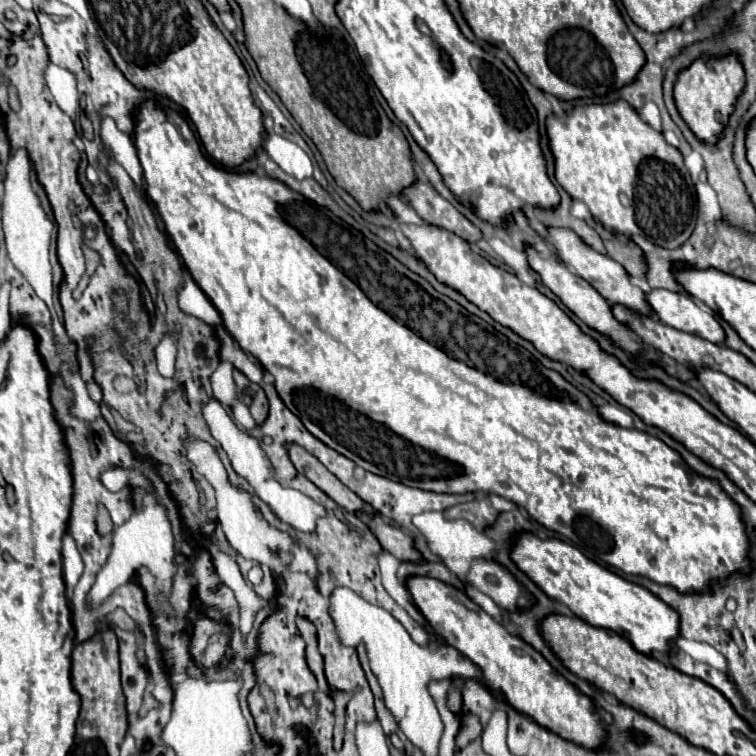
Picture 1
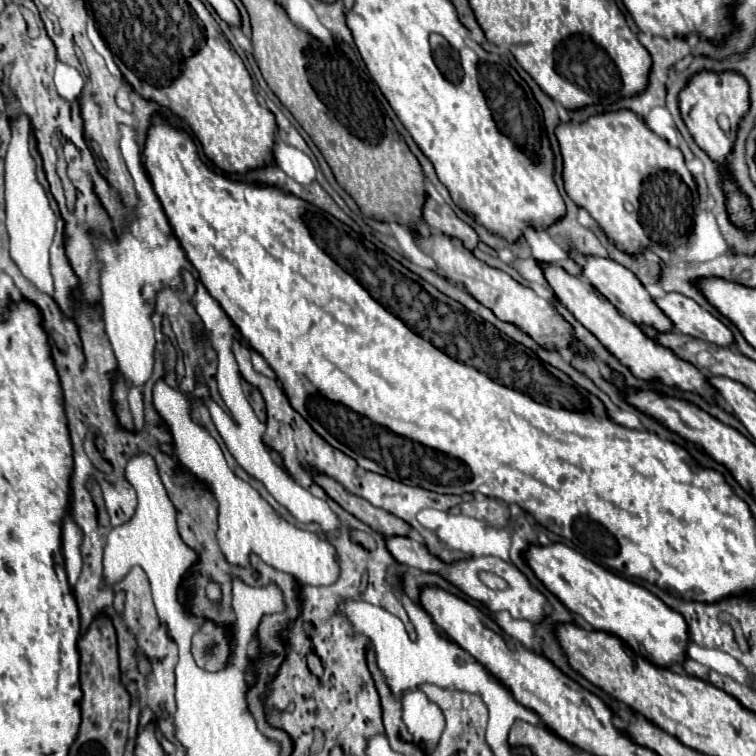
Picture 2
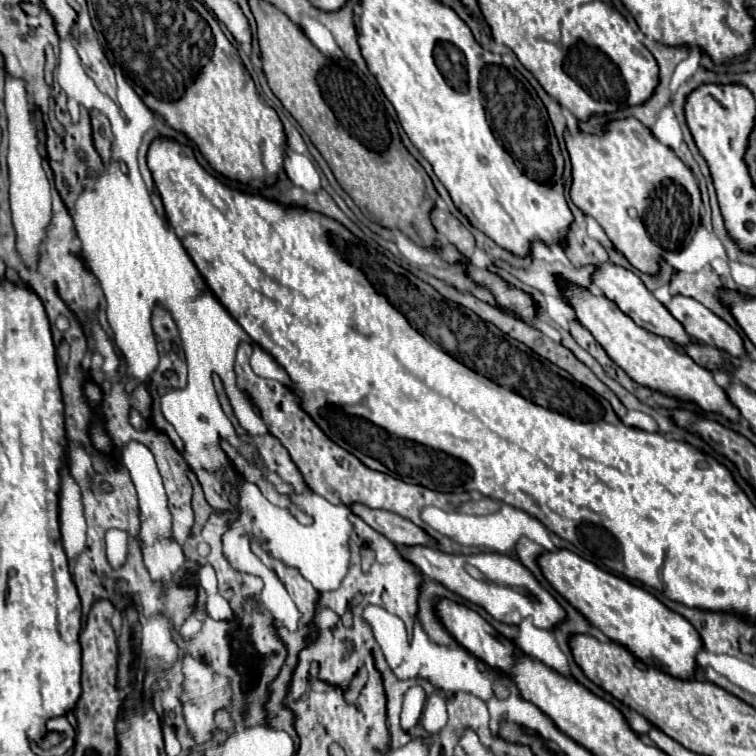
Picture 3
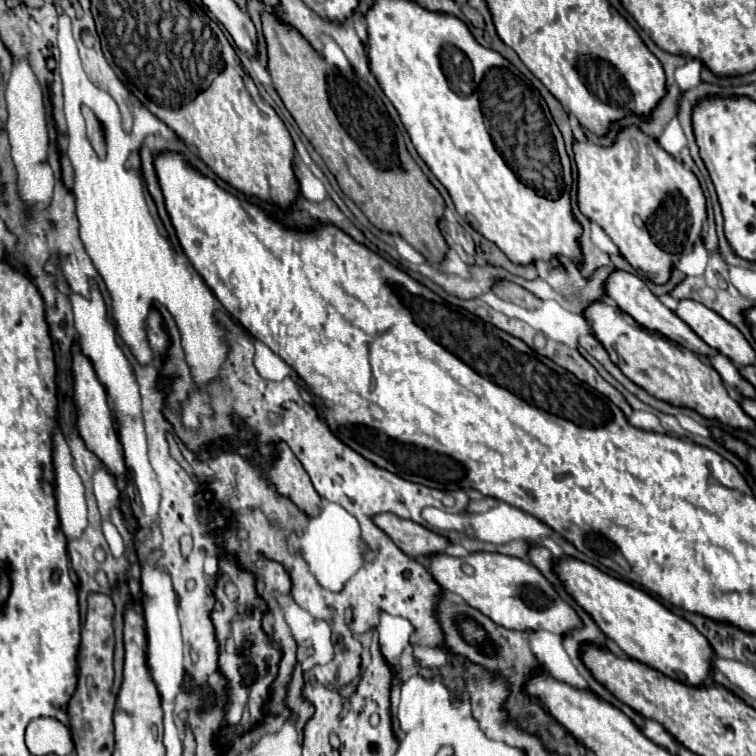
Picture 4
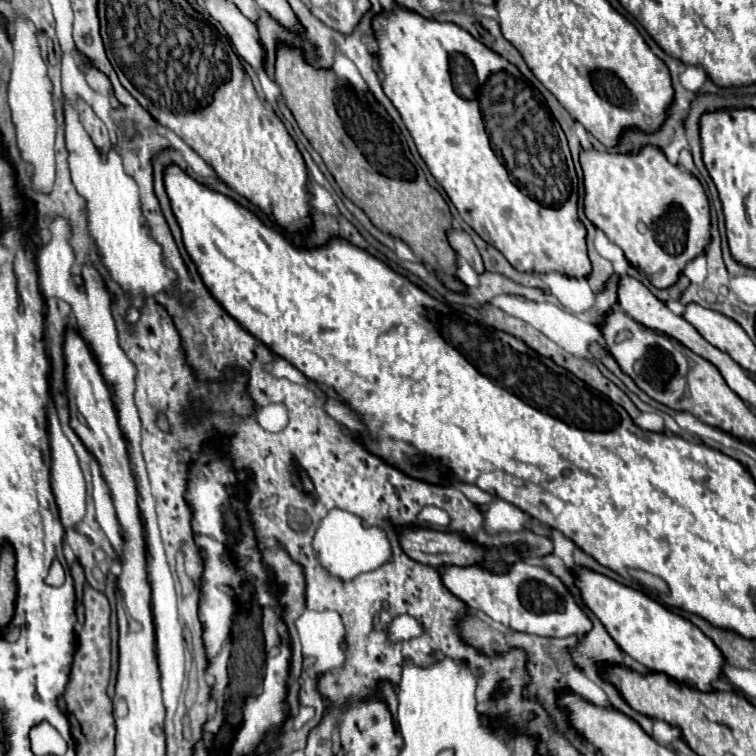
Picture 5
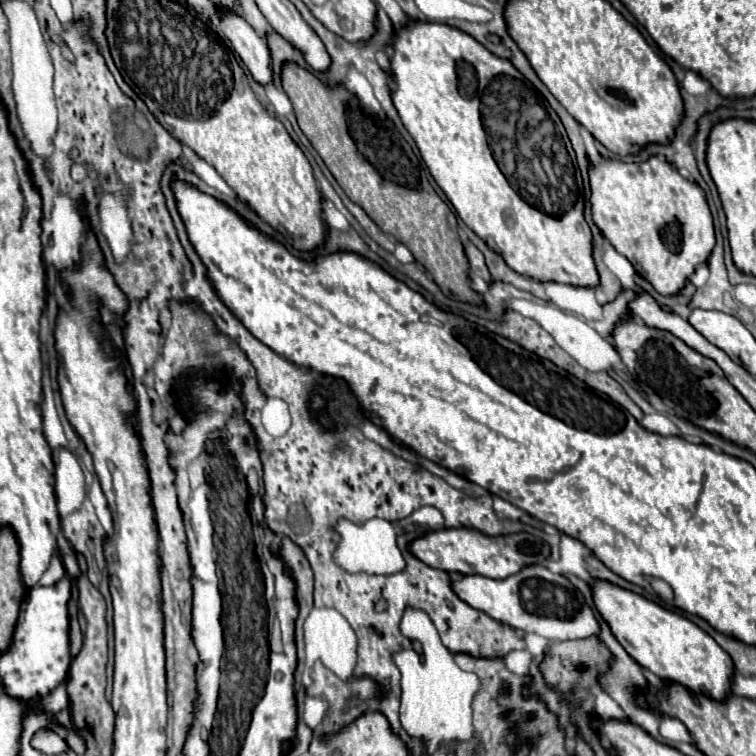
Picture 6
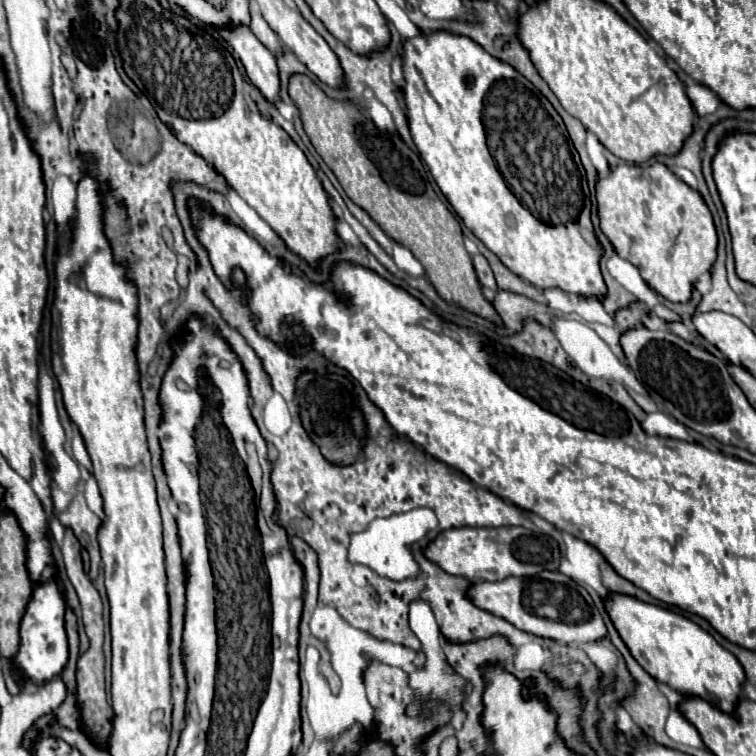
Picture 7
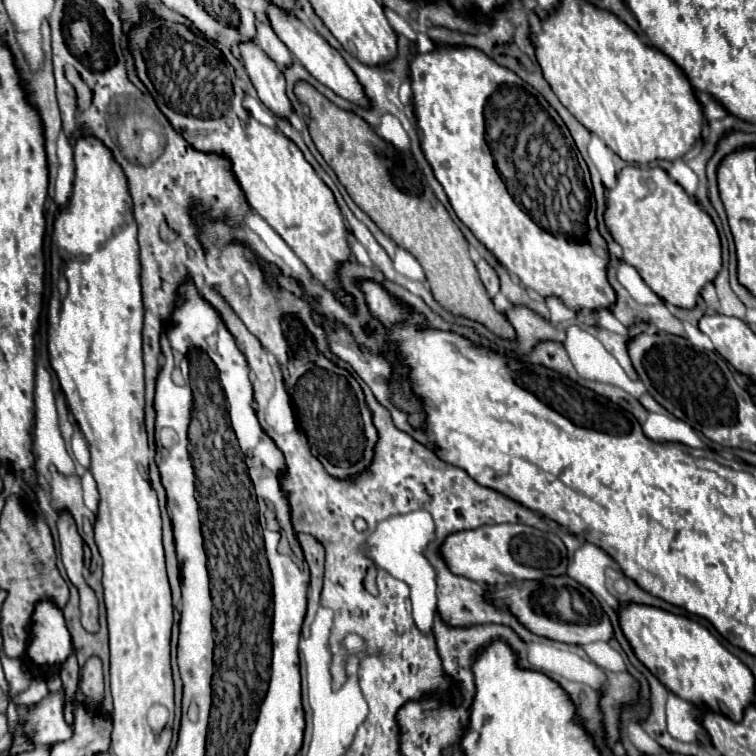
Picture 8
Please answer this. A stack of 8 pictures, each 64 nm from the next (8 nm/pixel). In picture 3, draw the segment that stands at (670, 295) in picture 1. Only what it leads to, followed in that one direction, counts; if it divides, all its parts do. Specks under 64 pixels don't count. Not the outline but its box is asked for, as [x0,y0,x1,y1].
[664,296,746,356]

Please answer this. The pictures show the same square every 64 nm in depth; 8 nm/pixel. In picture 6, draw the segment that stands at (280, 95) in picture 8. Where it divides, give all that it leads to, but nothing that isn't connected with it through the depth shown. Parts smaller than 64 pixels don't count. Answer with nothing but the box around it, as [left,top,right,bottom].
[214,12,272,84]

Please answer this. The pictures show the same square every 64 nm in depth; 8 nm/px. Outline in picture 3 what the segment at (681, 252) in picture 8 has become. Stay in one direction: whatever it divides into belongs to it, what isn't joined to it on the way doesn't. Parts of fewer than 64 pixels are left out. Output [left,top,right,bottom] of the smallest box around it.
[564,116,702,274]

